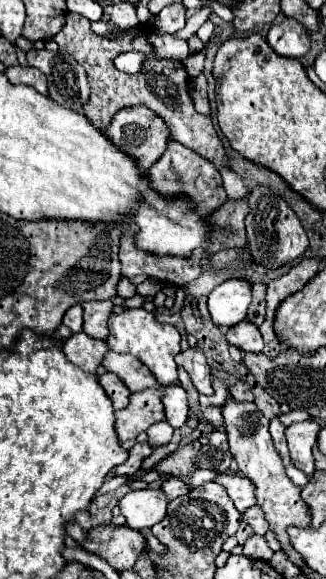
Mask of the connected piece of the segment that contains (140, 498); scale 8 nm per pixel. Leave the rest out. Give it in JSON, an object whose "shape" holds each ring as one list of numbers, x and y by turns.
{"shape":[[132,490,120,500,122,516,126,518,126,524,132,530,146,530,152,528,156,522,160,522,166,516,168,498,162,490]]}

